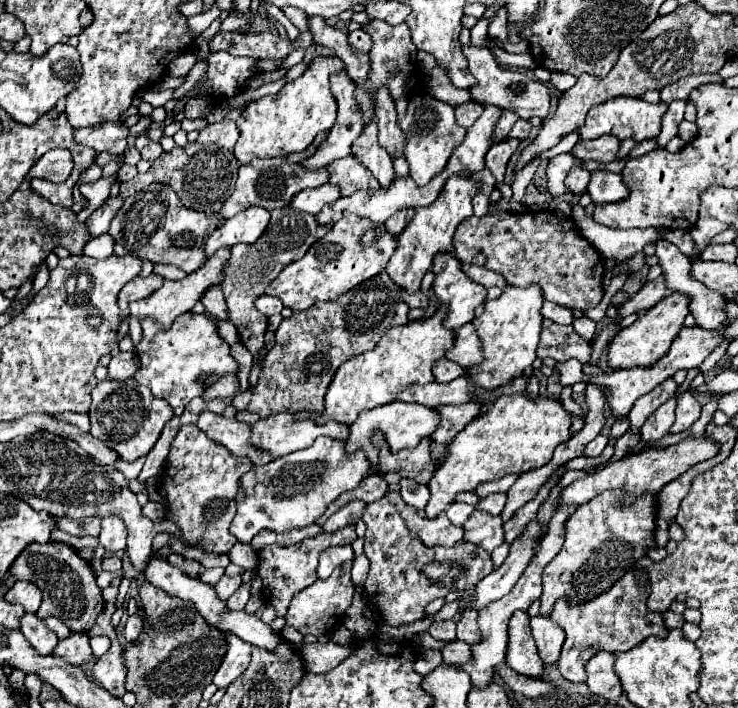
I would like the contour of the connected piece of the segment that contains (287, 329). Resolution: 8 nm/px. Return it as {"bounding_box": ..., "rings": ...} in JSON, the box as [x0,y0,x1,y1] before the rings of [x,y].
{"bounding_box":[248,273,410,419],"rings":[[[380,273],[378,277],[366,281],[366,285],[358,285],[350,293],[344,293],[338,301],[334,303],[322,303],[314,305],[314,309],[308,309],[306,313],[292,313],[290,319],[284,319],[276,331],[276,343],[268,351],[262,363],[262,373],[260,381],[254,387],[252,399],[248,403],[248,411],[258,413],[262,419],[282,413],[282,411],[314,411],[322,413],[324,411],[324,395],[328,391],[328,385],[332,377],[336,375],[338,367],[352,359],[354,355],[372,351],[380,337],[398,325],[408,323],[408,311],[410,307],[402,301],[402,291],[396,289],[396,285],[386,277],[386,273]]]}

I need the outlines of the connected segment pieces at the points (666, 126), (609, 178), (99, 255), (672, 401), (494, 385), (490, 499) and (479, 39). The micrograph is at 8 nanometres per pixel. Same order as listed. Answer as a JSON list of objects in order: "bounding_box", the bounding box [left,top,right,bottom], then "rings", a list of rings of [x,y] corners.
[{"bounding_box":[656,101,686,149],"rings":[[[672,101],[662,117],[662,133],[656,137],[658,145],[664,149],[666,143],[678,135],[678,125],[680,121],[684,119],[684,107],[686,107],[686,101]]]},{"bounding_box":[588,171,628,203],"rings":[[[594,171],[588,193],[594,203],[618,203],[628,197],[628,187],[622,181],[622,175],[612,175],[606,171]]]},{"bounding_box":[84,233,114,259],"rings":[[[108,233],[90,239],[84,247],[84,255],[94,259],[108,259],[112,253],[114,253],[114,239]]]},{"bounding_box":[642,397,676,441],"rings":[[[670,397],[664,405],[658,407],[654,415],[648,417],[648,421],[642,427],[642,441],[658,441],[664,437],[670,429],[670,423],[674,423],[674,407],[676,407],[676,397]]]},{"bounding_box":[466,285,544,391],"rings":[[[506,285],[496,301],[486,301],[484,313],[472,321],[482,345],[484,361],[466,367],[466,373],[474,379],[476,387],[484,391],[498,389],[500,385],[510,383],[514,377],[520,377],[522,371],[528,365],[532,365],[532,361],[536,359],[536,347],[542,331],[542,315],[540,315],[542,301],[544,297],[538,285],[528,289]]]},{"bounding_box":[476,493,506,515],"rings":[[[494,493],[494,495],[488,495],[486,499],[478,501],[476,503],[476,509],[482,509],[482,511],[488,511],[492,515],[500,515],[502,509],[506,505],[506,495],[504,493]]]},{"bounding_box":[472,19,490,45],"rings":[[[480,19],[472,29],[472,45],[484,45],[486,43],[486,35],[488,35],[488,23],[490,19]]]}]

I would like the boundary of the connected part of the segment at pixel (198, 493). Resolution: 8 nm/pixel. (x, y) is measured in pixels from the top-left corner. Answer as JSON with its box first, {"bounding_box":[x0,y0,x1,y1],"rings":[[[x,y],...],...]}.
{"bounding_box":[160,425,252,553],"rings":[[[186,425],[178,431],[166,465],[160,483],[170,499],[170,519],[182,529],[182,535],[190,545],[200,539],[204,551],[226,553],[236,543],[234,537],[230,537],[228,527],[236,513],[238,481],[248,469],[252,469],[250,461],[246,461],[246,457],[234,457],[224,445],[206,437],[196,425]]]}

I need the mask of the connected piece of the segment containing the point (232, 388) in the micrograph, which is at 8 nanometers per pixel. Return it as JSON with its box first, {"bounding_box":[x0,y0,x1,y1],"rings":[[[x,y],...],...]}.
{"bounding_box":[202,373,239,399],"rings":[[[229,373],[223,377],[220,377],[214,385],[210,385],[202,397],[204,399],[216,399],[217,397],[226,398],[229,396],[235,396],[238,391],[239,382],[236,375]]]}

